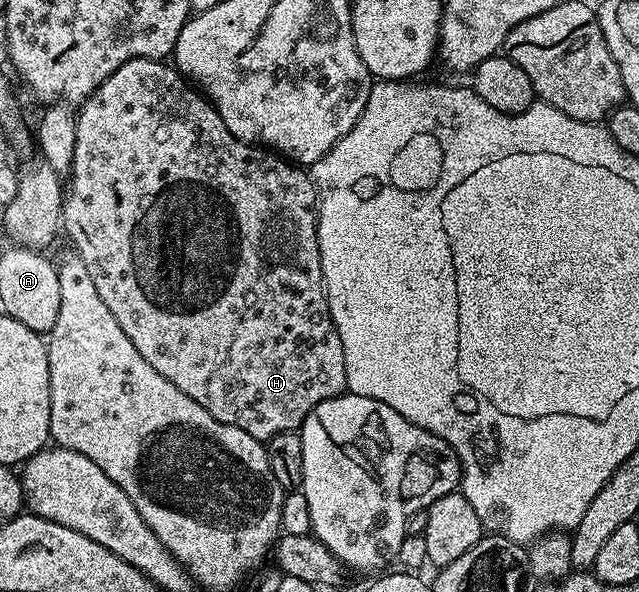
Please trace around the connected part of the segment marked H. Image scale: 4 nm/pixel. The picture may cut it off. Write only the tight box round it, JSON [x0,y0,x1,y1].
[62,59,346,493]

